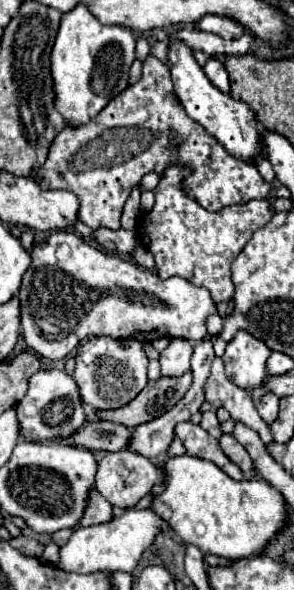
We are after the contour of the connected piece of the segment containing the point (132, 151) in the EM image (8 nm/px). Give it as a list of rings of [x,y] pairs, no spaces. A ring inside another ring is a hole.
[[[149,56],[143,62],[143,76],[137,84],[115,96],[87,124],[67,126],[57,134],[45,164],[37,170],[37,184],[43,190],[73,192],[81,202],[79,220],[89,228],[105,226],[119,230],[121,212],[131,188],[147,172],[161,174],[171,162],[183,162],[193,168],[187,180],[187,194],[211,212],[255,198],[263,200],[269,194],[269,184],[253,164],[237,160],[215,136],[187,116],[173,92],[169,66]]]

